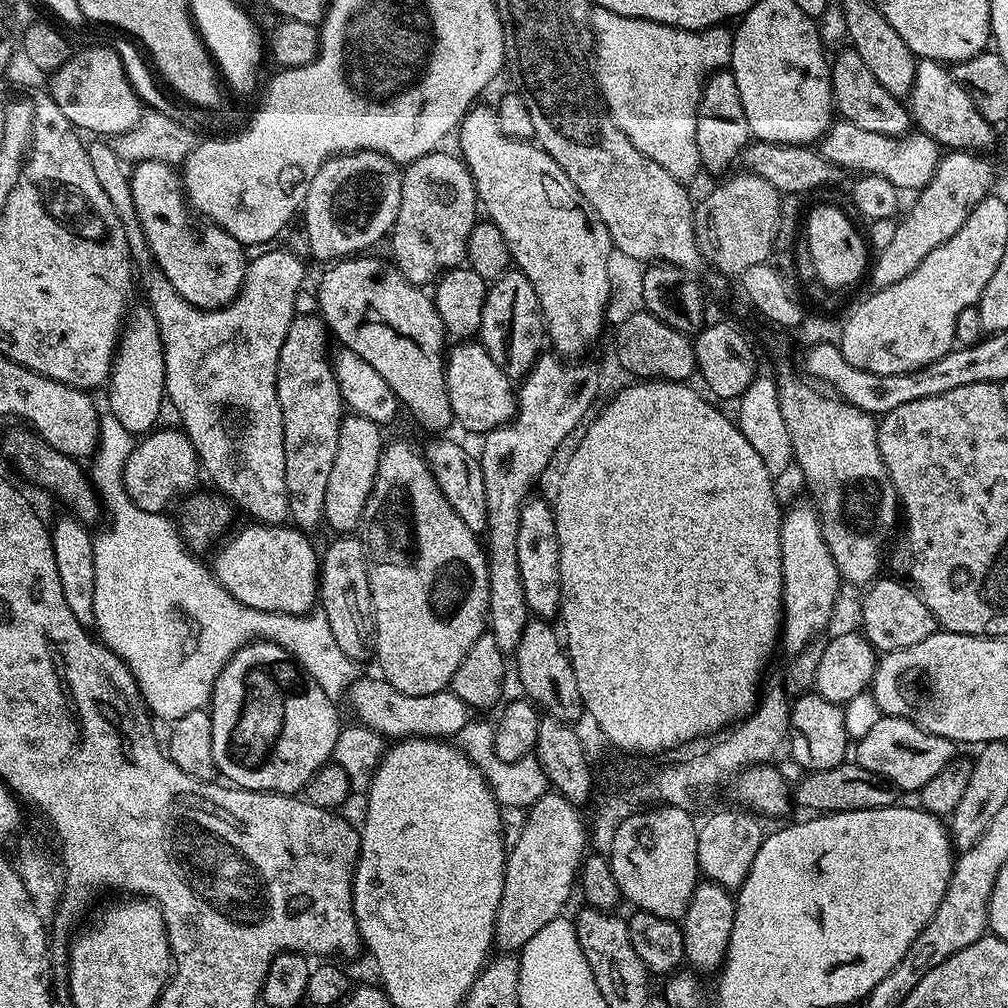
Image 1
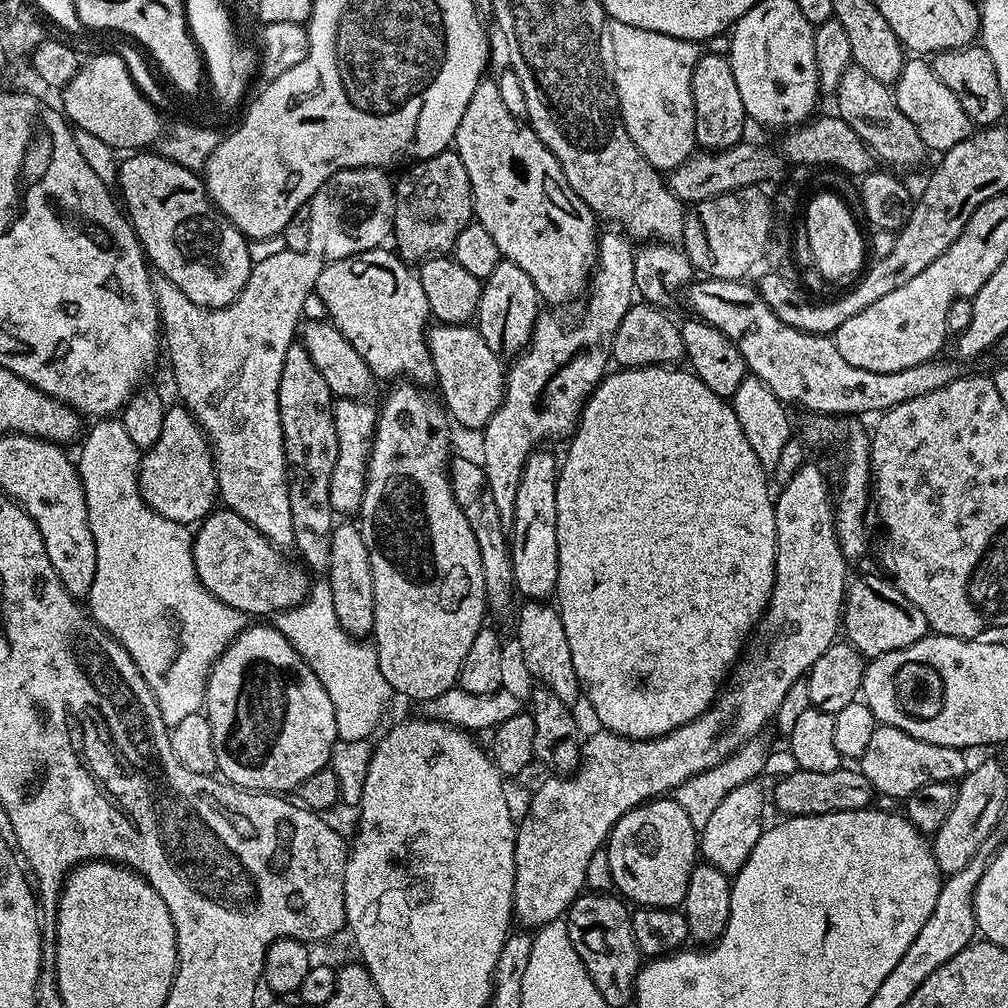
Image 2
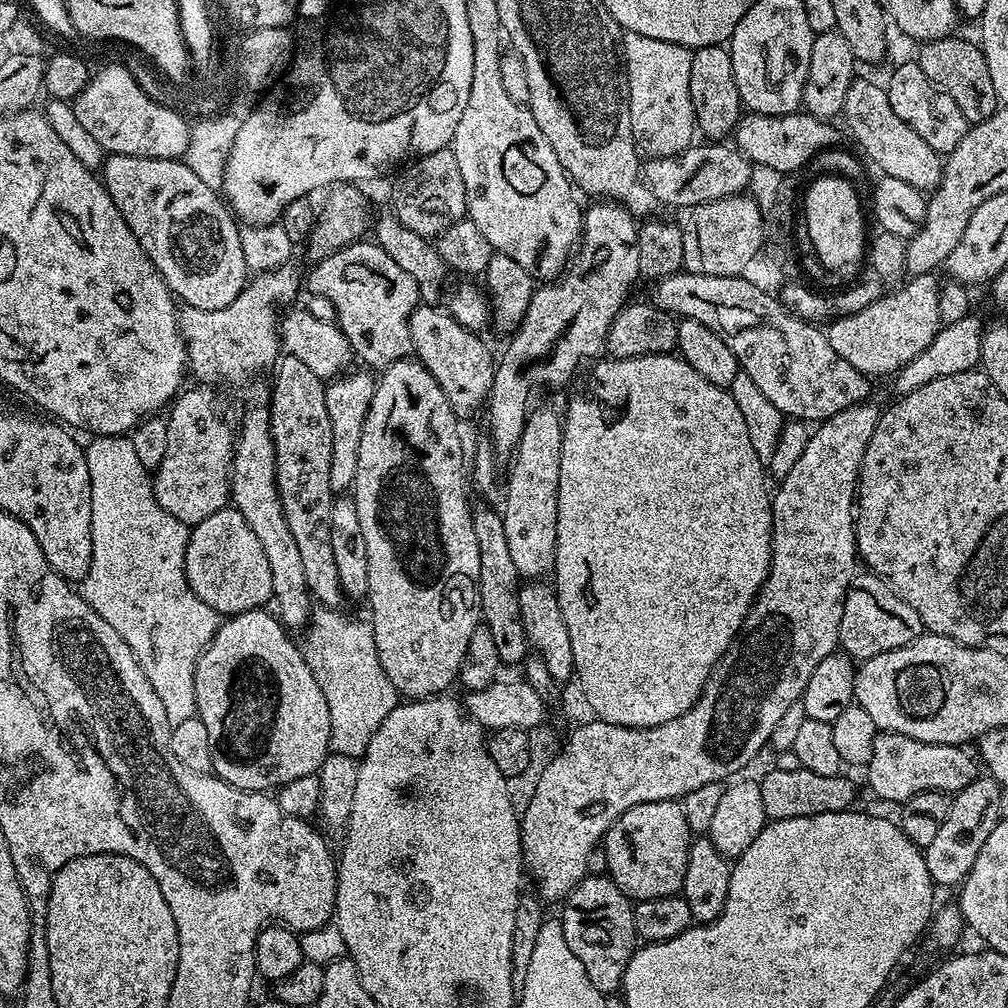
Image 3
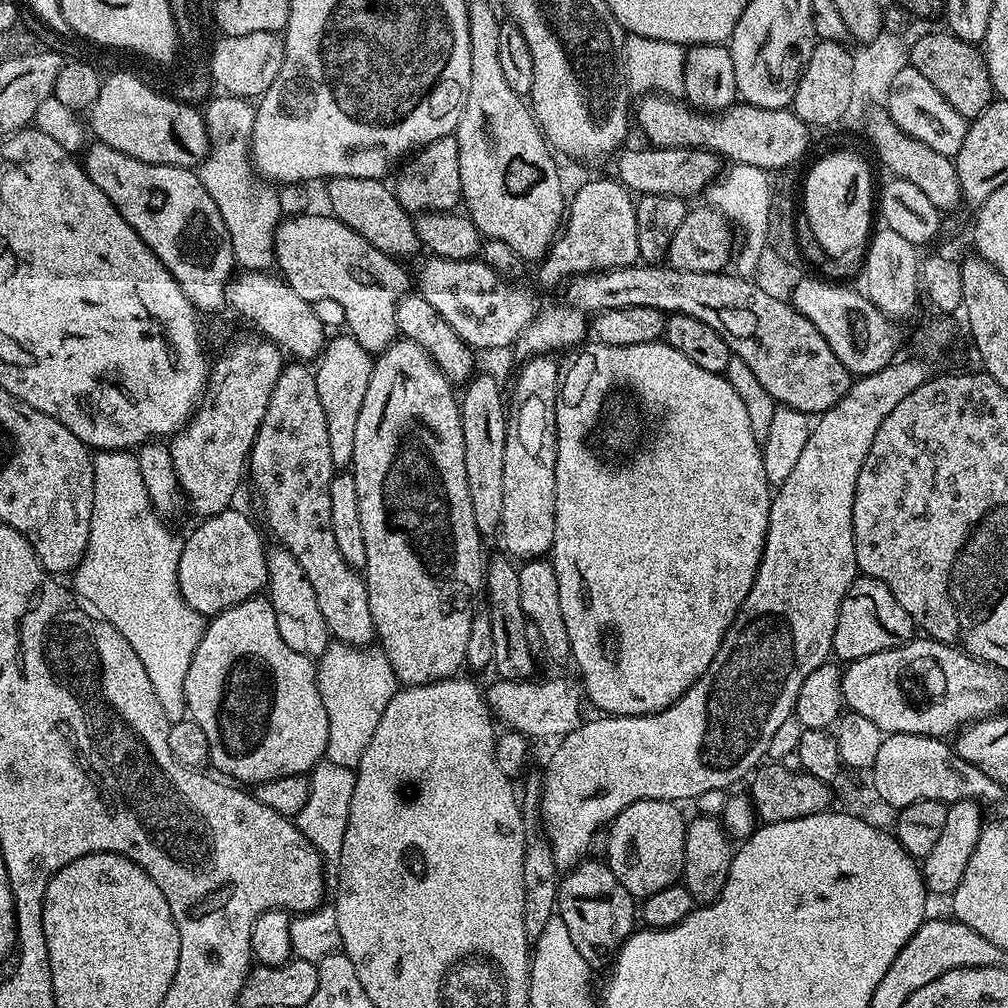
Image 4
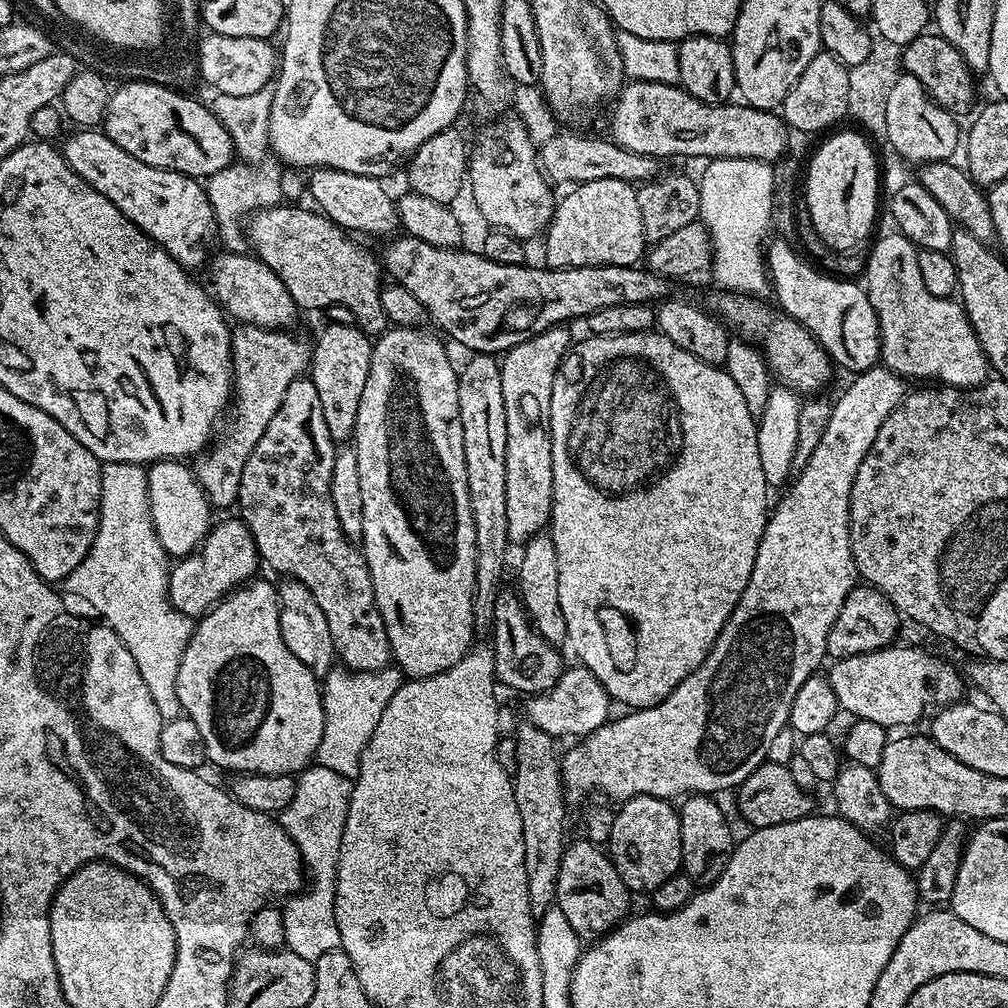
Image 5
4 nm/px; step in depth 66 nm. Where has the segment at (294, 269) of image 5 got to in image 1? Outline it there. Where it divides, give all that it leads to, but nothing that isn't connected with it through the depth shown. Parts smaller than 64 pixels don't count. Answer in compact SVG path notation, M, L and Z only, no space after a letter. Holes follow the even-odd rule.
M360 254L355 258L341 258L331 265L332 269L320 280L320 288L315 289L320 303L319 315L329 333L341 341L358 358L366 358L400 398L401 405L412 411L412 416L424 428L440 434L443 428L453 427L452 411L448 387L444 377L446 364L446 333L444 323L438 314L433 297L428 296L423 287L412 284L396 269L391 259L379 260L373 254Z

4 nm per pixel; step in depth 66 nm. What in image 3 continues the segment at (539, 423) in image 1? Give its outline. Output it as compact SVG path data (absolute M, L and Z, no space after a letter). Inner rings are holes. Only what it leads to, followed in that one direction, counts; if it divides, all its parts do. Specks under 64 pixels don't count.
M592 202L592 205L587 205L584 213L584 231L578 255L571 261L562 278L555 282L541 283L533 291L524 321L509 339L513 340L509 342L504 357L499 357L492 393L488 395L486 412L491 415L488 420L489 426L492 427L490 443L497 457L511 457L518 446L524 424L528 420L528 395L532 392L532 384L564 384L579 370L583 360L595 362L605 355L610 326L629 299L628 291L631 290L632 283L641 279L637 231L637 221L623 204Z

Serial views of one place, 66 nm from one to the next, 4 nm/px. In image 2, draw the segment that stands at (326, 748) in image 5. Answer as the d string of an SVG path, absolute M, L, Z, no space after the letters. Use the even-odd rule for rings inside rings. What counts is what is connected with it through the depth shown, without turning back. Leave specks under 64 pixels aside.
M327 579L311 585L308 595L295 608L275 613L274 626L298 650L298 654L314 670L322 690L330 694L334 706L336 735L340 740L368 740L380 724L388 699L394 696L380 669L378 654L371 643L346 634L334 614L333 594Z

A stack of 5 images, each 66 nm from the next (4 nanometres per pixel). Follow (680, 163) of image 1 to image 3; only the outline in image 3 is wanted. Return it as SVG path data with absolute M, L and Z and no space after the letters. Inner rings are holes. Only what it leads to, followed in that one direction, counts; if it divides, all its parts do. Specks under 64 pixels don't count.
M633 32L623 33L622 71L628 78L632 134L637 145L645 153L648 151L649 157L673 156L685 152L694 143L692 135L697 135L698 129L690 98L691 61L692 52L674 42L662 42Z

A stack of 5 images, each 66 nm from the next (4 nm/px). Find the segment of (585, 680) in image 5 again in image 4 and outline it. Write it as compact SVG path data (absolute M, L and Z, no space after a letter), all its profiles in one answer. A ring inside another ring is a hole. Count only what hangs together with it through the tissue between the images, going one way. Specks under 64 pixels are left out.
M573 678L573 680L539 680L493 679L493 684L489 688L486 688L488 708L492 711L493 717L501 725L504 723L504 726L507 726L513 732L520 732L529 738L535 738L535 736L556 736L555 738L563 738L582 723L580 711L583 710L584 704L586 708L586 693L581 681L576 678Z

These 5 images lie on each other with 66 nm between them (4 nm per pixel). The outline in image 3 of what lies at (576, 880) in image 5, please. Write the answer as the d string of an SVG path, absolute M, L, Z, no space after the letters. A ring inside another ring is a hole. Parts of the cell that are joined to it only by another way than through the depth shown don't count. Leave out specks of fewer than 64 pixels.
M589 874L584 877L583 882L577 884L576 888L564 897L562 907L564 907L564 913L559 913L558 916L562 934L566 934L566 943L570 945L570 950L574 950L578 962L586 966L586 975L590 977L590 982L594 982L594 986L598 986L598 990L602 993L619 993L624 986L626 966L630 962L632 953L638 947L636 923L632 913L633 901L615 884L611 876Z

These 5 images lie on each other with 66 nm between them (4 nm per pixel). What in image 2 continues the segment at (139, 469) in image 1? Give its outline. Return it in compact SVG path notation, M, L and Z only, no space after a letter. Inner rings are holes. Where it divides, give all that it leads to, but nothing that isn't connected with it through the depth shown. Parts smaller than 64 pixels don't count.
M175 407L165 411L158 442L154 442L154 446L141 455L140 493L153 510L162 514L162 518L196 526L204 517L211 516L218 504L216 464L212 460L212 450L206 443L204 431L196 419L188 413L187 408Z

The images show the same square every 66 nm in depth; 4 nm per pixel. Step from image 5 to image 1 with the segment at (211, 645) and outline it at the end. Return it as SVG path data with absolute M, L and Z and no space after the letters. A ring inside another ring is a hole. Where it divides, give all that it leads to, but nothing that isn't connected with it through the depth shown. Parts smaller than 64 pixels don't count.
M254 640L240 648L226 662L212 687L210 715L217 773L229 785L249 788L251 792L299 793L322 765L332 760L334 742L342 727L337 705L304 672L282 646L271 640Z

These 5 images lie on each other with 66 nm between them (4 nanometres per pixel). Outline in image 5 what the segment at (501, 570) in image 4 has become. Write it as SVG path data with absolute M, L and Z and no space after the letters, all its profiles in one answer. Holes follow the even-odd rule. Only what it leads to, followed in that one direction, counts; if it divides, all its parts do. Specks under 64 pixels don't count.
M501 591L497 595L492 615L490 647L494 654L497 681L503 687L505 684L516 692L524 692L523 694L549 692L566 667L566 661L556 653L559 651L541 638L539 632L533 628L528 613L524 611L524 603L515 591Z

